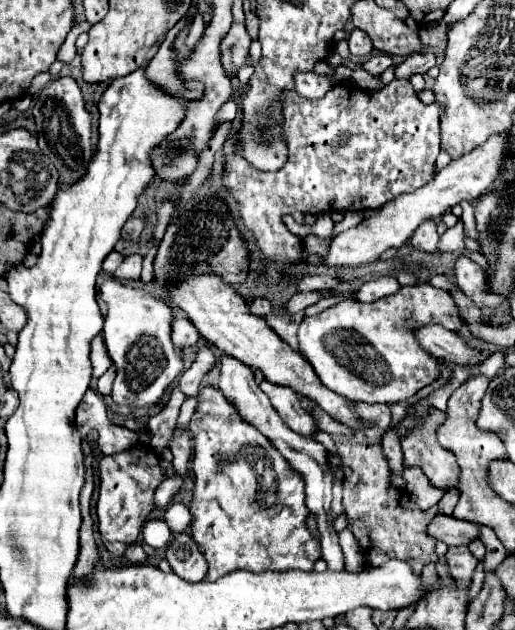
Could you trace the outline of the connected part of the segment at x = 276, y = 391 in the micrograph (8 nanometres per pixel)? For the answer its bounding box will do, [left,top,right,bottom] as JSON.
[260,380,318,436]

